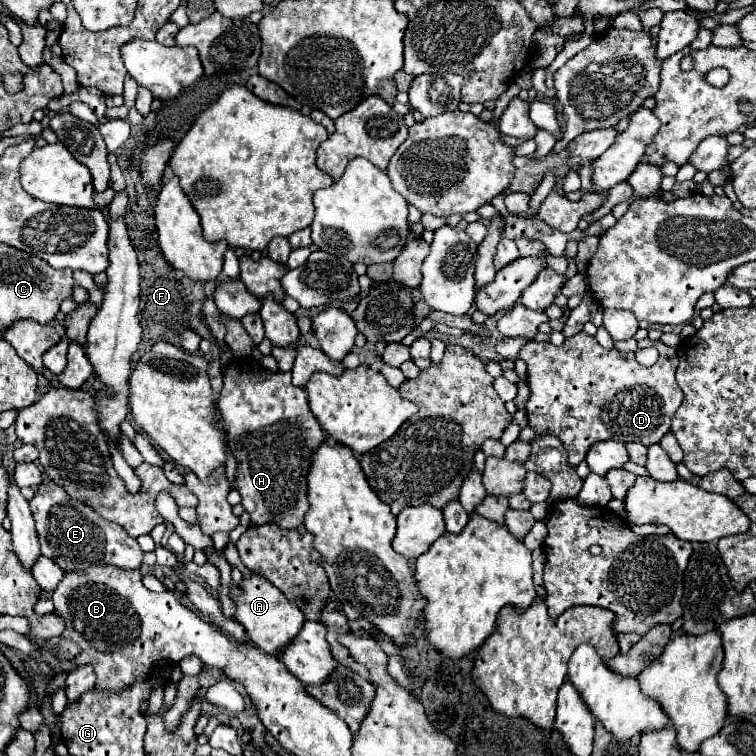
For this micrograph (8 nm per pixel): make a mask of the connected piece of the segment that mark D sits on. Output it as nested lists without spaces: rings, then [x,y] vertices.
[[[584,332],[566,338],[562,346],[554,346],[550,342],[526,342],[520,350],[520,358],[528,364],[528,388],[530,398],[526,404],[526,416],[528,426],[536,430],[536,434],[550,434],[556,436],[566,452],[568,452],[568,464],[576,468],[588,448],[594,442],[600,440],[616,440],[616,442],[640,442],[640,444],[660,444],[666,432],[670,432],[670,422],[676,414],[676,410],[682,404],[682,390],[676,386],[674,372],[678,366],[678,356],[674,348],[668,348],[660,340],[642,340],[638,342],[638,348],[654,346],[660,352],[660,358],[654,366],[644,368],[636,362],[634,352],[618,352],[616,348],[606,350],[602,348],[594,336],[588,336]]]

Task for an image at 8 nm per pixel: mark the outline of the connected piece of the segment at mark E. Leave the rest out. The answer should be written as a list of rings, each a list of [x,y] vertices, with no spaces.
[[[52,480],[38,486],[30,508],[36,520],[42,556],[54,560],[62,568],[62,572],[80,572],[96,564],[110,564],[130,570],[142,566],[144,552],[140,550],[138,542],[124,532],[122,526],[104,520],[84,502],[70,498],[66,490],[62,490]]]

